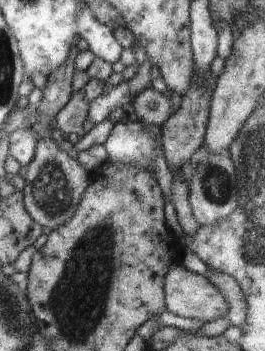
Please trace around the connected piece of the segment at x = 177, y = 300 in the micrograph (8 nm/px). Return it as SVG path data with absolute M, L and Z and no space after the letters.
M176 263L165 276L163 292L166 310L202 321L225 317L229 304L205 275L188 271Z

